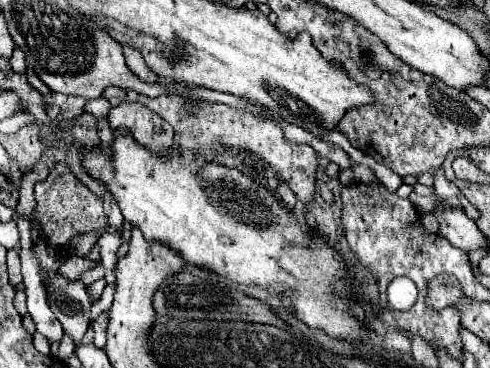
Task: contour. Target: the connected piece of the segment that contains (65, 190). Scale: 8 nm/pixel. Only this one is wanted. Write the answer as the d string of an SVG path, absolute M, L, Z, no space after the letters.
M58 162L46 180L36 182L34 186L34 194L36 194L36 220L42 224L42 232L48 240L50 246L56 248L64 248L74 236L84 234L86 230L100 230L100 234L104 232L106 224L106 216L102 210L102 200L98 196L94 196L70 170L64 162Z

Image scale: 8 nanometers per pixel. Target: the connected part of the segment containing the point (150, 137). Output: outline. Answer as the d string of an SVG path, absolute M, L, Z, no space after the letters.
M138 102L112 106L108 120L112 130L126 128L136 142L152 148L154 152L166 152L174 146L174 128L170 128L162 116L150 112L150 108L144 108Z

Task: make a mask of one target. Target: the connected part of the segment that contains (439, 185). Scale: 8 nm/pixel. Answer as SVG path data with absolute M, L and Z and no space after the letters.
M442 168L436 170L436 182L434 182L434 188L436 188L436 194L438 194L442 200L446 200L446 198L460 198L460 196L462 196L460 188L458 188L456 184L452 184L452 182L444 176Z

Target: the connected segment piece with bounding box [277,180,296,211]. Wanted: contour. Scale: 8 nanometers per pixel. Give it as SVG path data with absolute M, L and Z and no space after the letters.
M279 181L277 186L277 193L280 198L283 200L286 207L290 208L290 210L295 211L296 198L292 193L288 185L284 181Z

